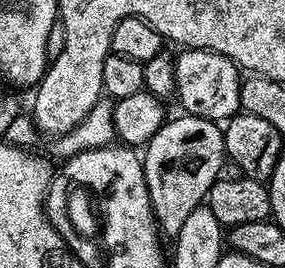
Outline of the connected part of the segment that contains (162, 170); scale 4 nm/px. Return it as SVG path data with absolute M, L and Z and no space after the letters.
M185 114L179 117L171 124L170 121L163 123L162 129L144 148L146 185L154 219L170 238L178 235L180 226L184 226L184 218L209 197L211 186L223 175L222 163L228 160L226 137L215 121Z

